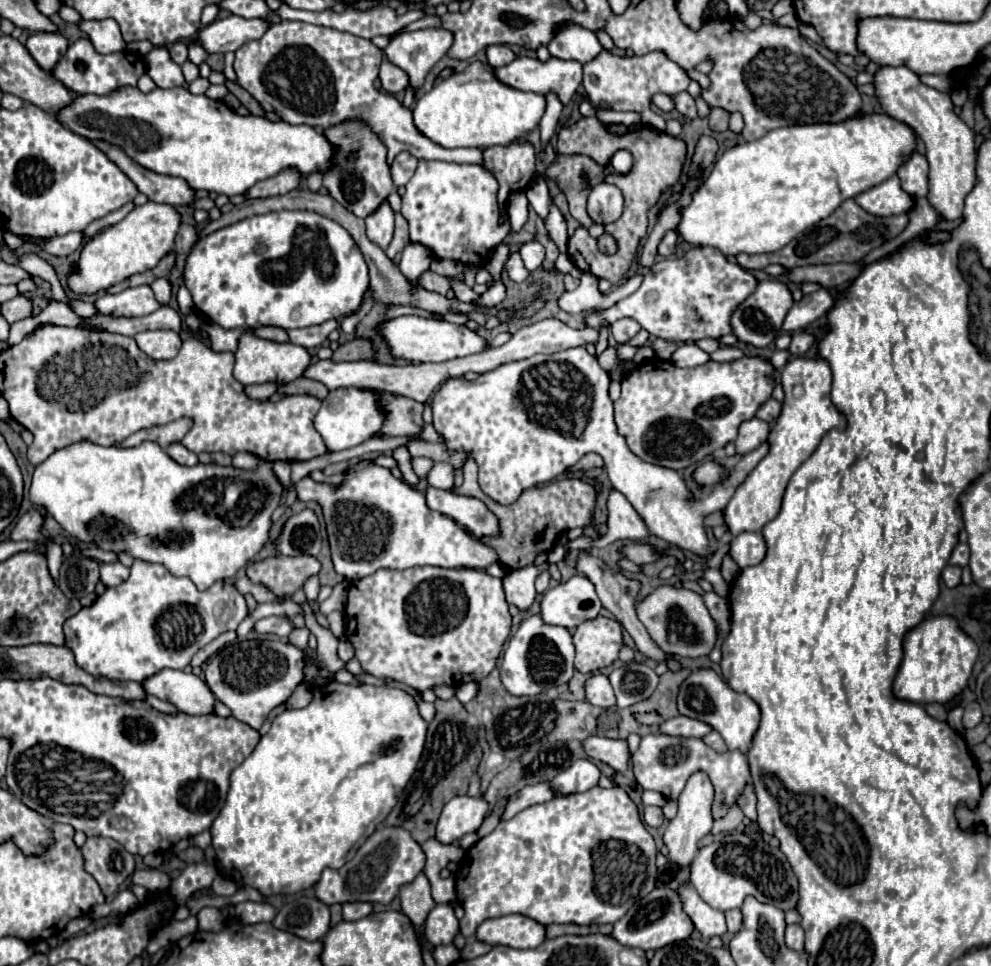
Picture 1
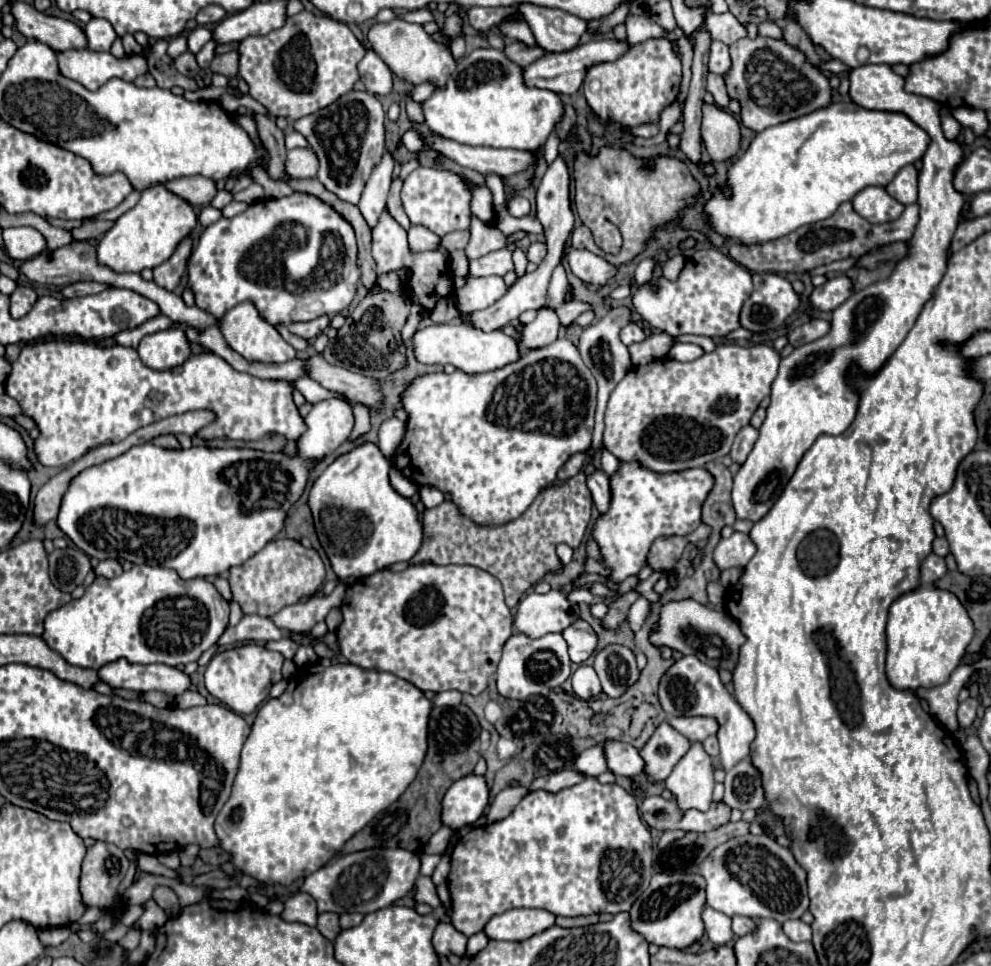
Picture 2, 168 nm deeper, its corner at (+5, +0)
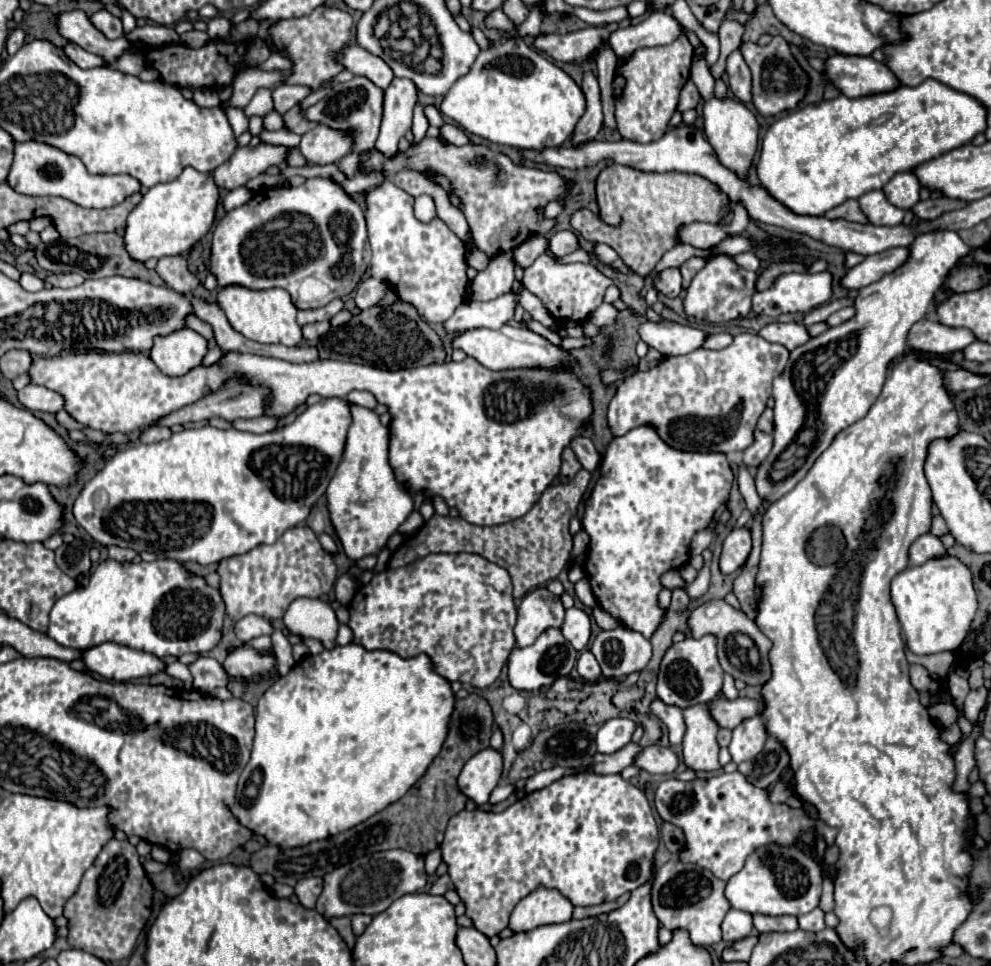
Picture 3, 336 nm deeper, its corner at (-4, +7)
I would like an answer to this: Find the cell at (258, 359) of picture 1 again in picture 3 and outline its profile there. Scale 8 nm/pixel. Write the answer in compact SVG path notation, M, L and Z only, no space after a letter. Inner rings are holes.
M226 286L218 290L218 304L222 306L230 326L246 336L248 340L260 344L284 344L284 346L298 346L302 342L302 332L296 322L296 308L282 288L270 290L248 290L242 286Z

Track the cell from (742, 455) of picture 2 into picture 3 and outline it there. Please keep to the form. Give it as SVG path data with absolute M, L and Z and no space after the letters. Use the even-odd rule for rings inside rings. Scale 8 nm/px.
M756 428L754 430L754 442L742 452L744 464L746 466L758 466L768 456L770 450L772 450L772 436Z

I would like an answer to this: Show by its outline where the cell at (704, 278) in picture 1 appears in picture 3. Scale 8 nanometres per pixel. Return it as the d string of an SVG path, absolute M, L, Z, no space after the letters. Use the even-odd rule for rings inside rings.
M728 254L712 256L708 264L692 278L692 284L686 288L684 312L698 322L706 320L712 324L726 324L730 320L744 318L752 310L752 296L756 294L756 280L758 280L758 274L738 266L732 256Z

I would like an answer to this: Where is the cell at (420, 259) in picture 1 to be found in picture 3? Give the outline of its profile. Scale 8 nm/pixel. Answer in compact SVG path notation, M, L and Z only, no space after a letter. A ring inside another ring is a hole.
M418 196L416 202L414 202L414 214L420 222L428 224L436 218L436 206L434 206L434 200L430 196Z

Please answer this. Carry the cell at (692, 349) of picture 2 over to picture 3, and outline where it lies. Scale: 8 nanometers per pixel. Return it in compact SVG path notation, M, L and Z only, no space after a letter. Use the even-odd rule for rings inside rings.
M714 334L714 336L708 336L708 338L704 340L702 348L722 350L722 348L726 348L730 342L732 342L732 336L730 336L730 334Z

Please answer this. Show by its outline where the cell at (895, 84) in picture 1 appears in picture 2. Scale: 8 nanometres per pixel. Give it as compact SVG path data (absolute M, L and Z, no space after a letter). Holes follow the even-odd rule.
M861 65L849 71L849 97L855 105L877 111L905 113L931 137L919 173L919 223L909 239L907 255L897 261L893 273L869 287L853 293L843 301L831 319L831 331L811 343L799 345L791 355L781 359L779 373L771 383L771 403L767 419L759 429L759 439L735 475L733 507L739 519L759 521L783 493L795 467L819 435L841 435L855 419L859 391L851 387L849 375L875 375L893 355L907 331L913 327L927 299L945 275L949 261L951 237L959 225L965 197L951 187L951 175L963 159L957 141L945 139L939 121L941 105L929 97L913 95L903 89L905 79L895 75L889 65Z

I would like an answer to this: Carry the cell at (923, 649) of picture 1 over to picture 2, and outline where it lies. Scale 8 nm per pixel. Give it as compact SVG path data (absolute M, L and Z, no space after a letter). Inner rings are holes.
M917 587L899 595L889 607L887 679L897 689L943 685L959 665L973 639L973 623L961 601L939 587Z

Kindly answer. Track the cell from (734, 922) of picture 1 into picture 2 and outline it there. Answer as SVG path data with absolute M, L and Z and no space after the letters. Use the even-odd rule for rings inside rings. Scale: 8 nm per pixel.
M733 917L733 931L735 931L735 935L737 937L741 937L741 935L747 935L747 933L751 933L751 931L755 931L755 921L753 919L749 919L749 917Z

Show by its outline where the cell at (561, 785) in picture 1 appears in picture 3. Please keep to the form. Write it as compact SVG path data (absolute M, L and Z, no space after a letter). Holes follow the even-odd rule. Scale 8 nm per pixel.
M612 718L612 720L604 722L598 730L598 736L596 736L598 752L600 754L618 752L620 748L624 748L632 740L634 728L636 728L636 724L628 718Z

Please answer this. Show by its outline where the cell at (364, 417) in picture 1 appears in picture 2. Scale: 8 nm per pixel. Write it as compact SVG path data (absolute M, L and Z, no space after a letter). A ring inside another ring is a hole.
M343 399L319 401L305 417L307 431L297 439L297 453L289 457L281 451L265 453L255 449L163 449L153 443L131 447L127 453L81 471L63 497L57 525L59 529L89 557L121 559L129 563L145 563L173 567L181 579L225 575L233 565L243 565L259 553L281 529L287 511L305 491L311 469L331 455L353 429L353 411Z

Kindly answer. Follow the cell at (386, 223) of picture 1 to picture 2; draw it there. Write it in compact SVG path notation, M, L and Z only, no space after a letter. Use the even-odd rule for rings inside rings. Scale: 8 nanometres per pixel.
M389 151L383 153L381 163L373 167L369 181L365 183L365 189L361 193L361 199L357 203L359 211L363 213L363 217L367 219L369 227L373 227L385 207L387 201L387 193L389 193L389 185L391 185L391 173L393 173L393 165L395 159Z

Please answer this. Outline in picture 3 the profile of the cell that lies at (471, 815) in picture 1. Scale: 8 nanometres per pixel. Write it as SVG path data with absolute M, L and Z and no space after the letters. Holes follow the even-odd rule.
M486 748L472 756L458 776L458 788L468 800L476 806L488 802L492 790L498 786L502 774L502 756L500 752Z

